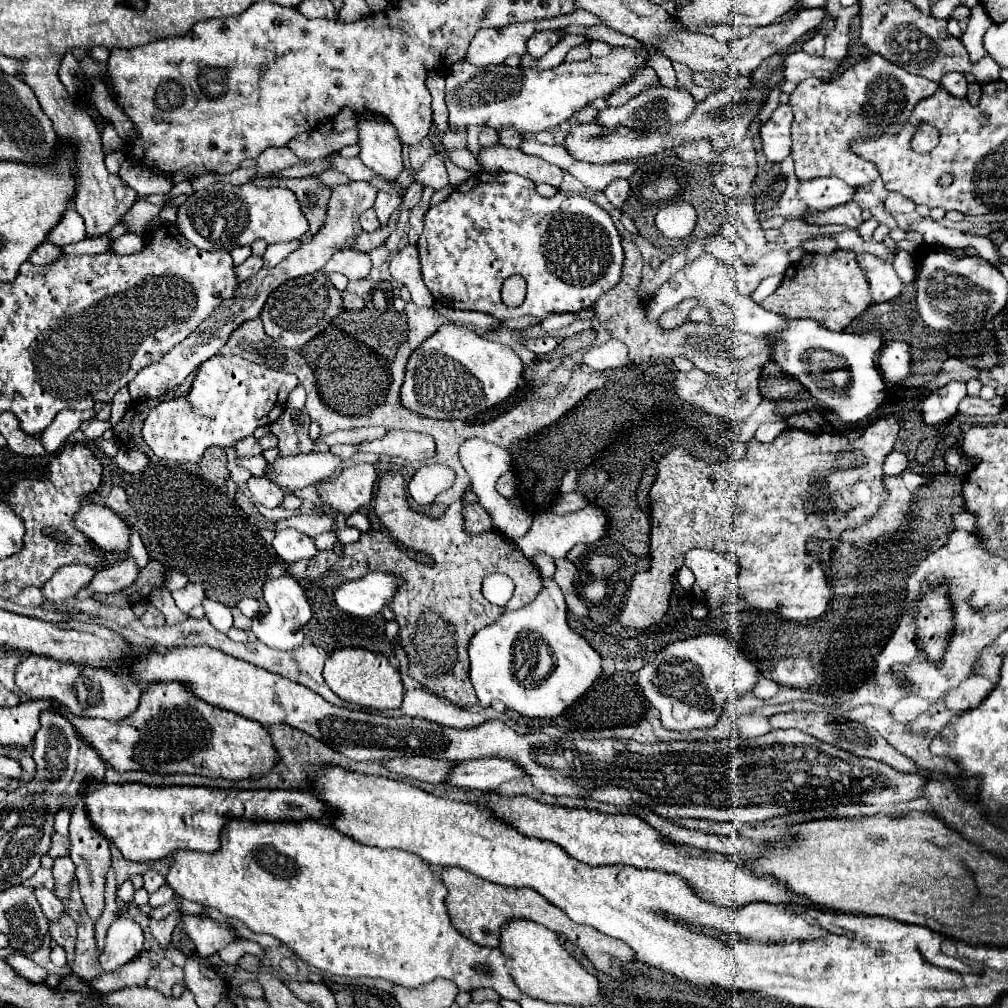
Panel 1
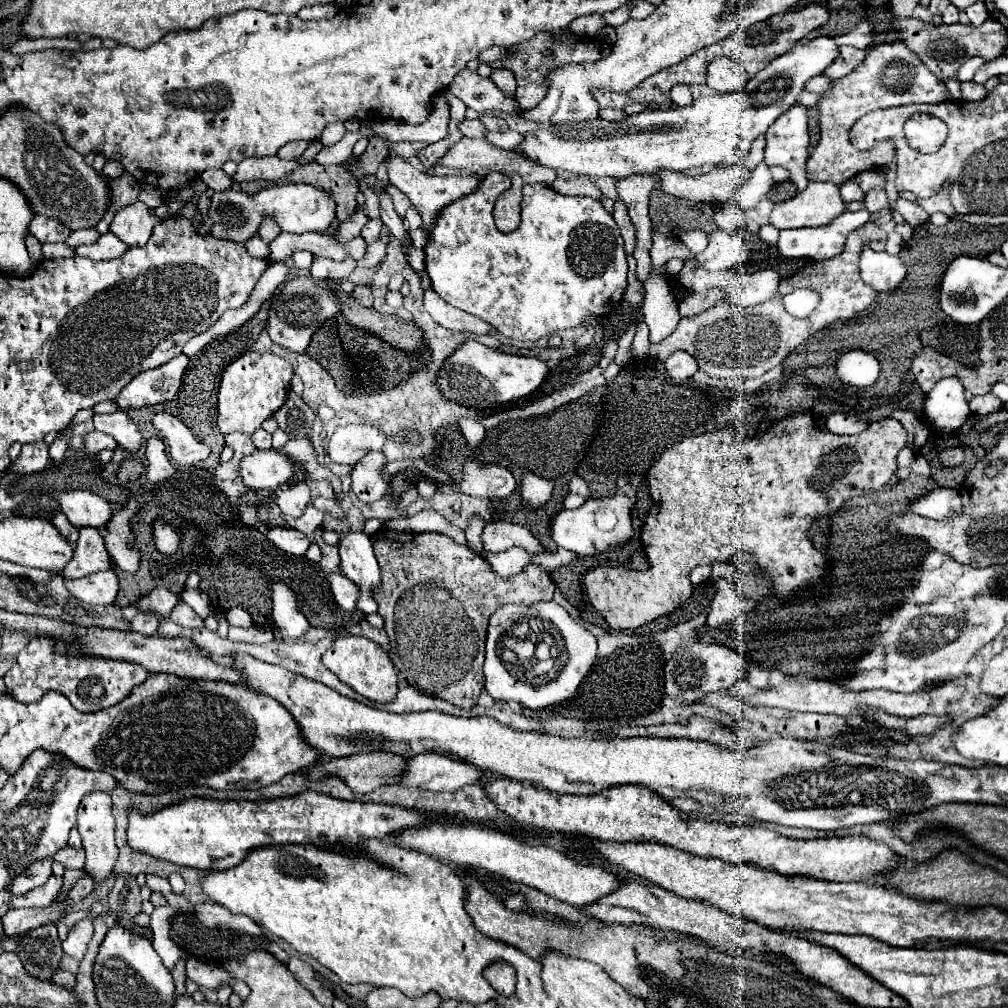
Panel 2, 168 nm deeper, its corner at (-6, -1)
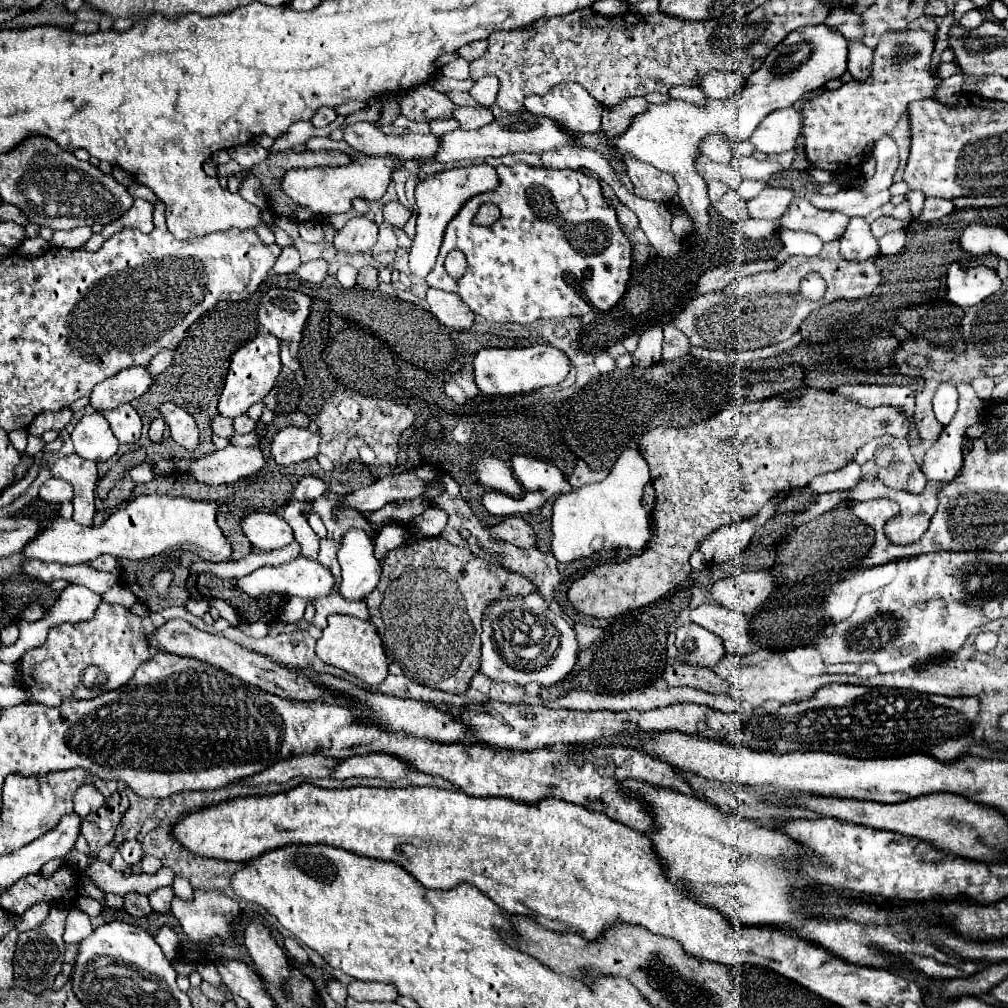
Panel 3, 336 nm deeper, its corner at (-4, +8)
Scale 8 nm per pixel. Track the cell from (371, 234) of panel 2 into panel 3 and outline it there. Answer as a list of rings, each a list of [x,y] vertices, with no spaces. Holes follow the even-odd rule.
[[[366,216],[352,218],[334,238],[334,246],[338,250],[356,254],[356,252],[368,252],[378,240],[378,226],[376,222],[368,220]]]

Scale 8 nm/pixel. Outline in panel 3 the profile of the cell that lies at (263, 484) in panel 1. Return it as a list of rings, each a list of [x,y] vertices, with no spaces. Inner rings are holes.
[[[302,476],[298,480],[298,486],[296,486],[296,490],[294,490],[292,496],[294,496],[294,500],[306,502],[310,498],[322,496],[324,490],[326,490],[326,484],[320,478],[316,478],[316,476]]]

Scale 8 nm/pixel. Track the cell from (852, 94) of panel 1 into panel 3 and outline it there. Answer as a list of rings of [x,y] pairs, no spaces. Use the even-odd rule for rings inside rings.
[[[890,30],[882,34],[874,50],[872,72],[866,80],[850,80],[838,90],[808,100],[802,110],[802,134],[810,164],[828,172],[864,164],[874,150],[874,142],[892,132],[910,102],[936,96],[942,78],[932,72],[932,52],[932,34],[924,30]]]

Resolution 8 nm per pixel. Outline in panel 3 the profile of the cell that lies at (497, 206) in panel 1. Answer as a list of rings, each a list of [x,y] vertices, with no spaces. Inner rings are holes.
[[[526,164],[498,166],[496,172],[500,178],[498,188],[472,196],[446,226],[436,266],[426,276],[428,286],[460,294],[462,300],[488,322],[530,324],[540,318],[584,316],[612,308],[626,292],[632,244],[622,234],[616,212],[602,196],[600,184],[576,170],[530,168]],[[486,202],[500,208],[500,218],[492,226],[476,226],[472,220]],[[452,250],[464,252],[468,260],[468,270],[458,282],[446,276],[444,270],[444,260]]]

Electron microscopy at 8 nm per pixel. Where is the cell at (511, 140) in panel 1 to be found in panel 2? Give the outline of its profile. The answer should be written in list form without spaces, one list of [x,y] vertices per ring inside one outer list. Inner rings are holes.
[[[484,113],[484,115],[480,115],[478,119],[484,123],[484,127],[486,127],[488,131],[504,131],[504,129],[506,129],[506,123],[504,123],[500,117],[494,117],[494,115]]]

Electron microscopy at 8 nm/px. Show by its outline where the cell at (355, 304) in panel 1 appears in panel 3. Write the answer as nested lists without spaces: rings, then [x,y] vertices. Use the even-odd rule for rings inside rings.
[[[372,266],[360,268],[358,270],[358,286],[366,290],[376,290],[378,288],[378,272]]]

